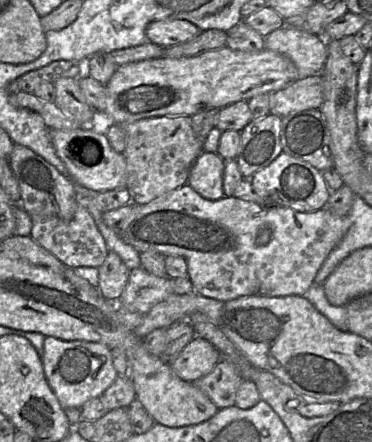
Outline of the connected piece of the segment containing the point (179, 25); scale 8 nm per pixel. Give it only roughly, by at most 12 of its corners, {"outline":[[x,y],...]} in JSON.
{"outline":[[186,20],[152,21],[149,42],[164,48],[197,37],[202,30]]}

